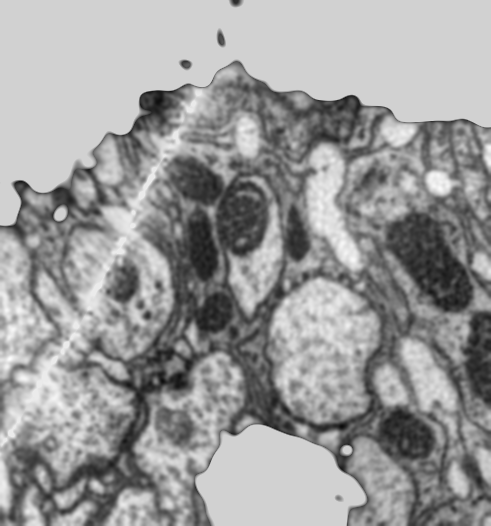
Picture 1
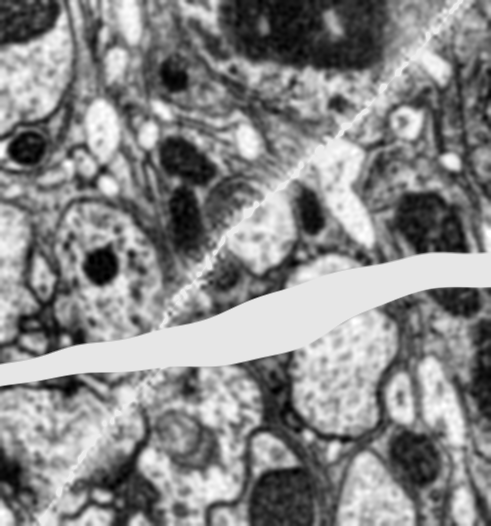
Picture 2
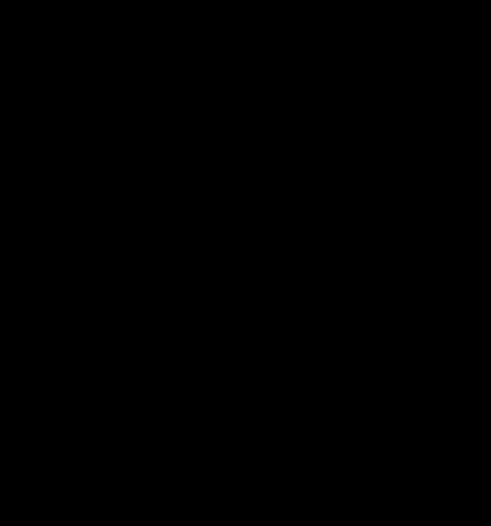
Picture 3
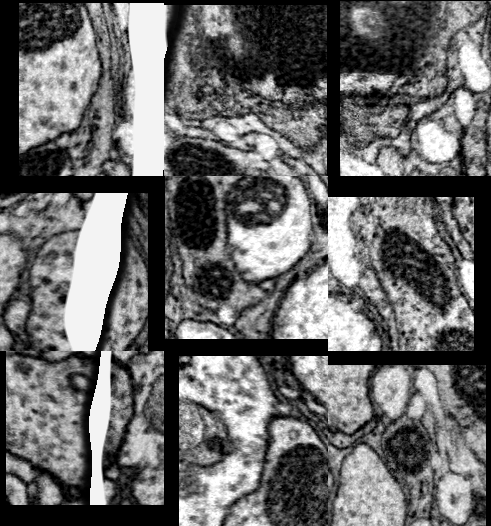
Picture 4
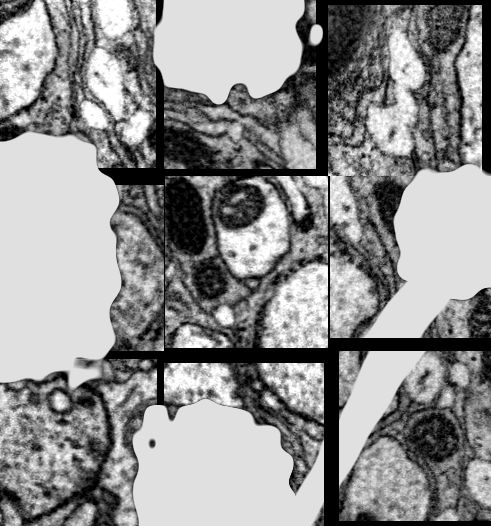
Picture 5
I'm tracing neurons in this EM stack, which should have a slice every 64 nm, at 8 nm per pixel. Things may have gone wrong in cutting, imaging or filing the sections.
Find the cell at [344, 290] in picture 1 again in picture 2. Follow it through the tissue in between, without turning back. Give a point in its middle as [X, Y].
[341, 356]

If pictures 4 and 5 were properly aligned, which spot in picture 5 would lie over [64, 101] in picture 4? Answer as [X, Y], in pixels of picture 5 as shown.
[21, 78]

